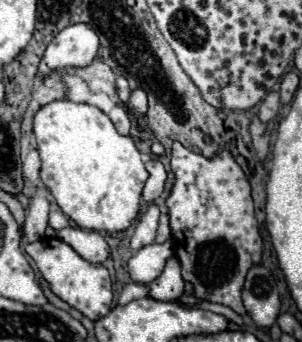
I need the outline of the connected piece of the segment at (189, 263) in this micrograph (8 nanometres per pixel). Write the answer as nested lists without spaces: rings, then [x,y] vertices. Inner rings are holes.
[[[174,144],[170,154],[170,166],[176,174],[176,180],[172,194],[166,200],[166,206],[170,214],[174,252],[182,264],[182,278],[194,284],[194,294],[198,298],[230,306],[236,314],[244,316],[246,308],[240,298],[244,276],[252,264],[260,264],[262,256],[262,238],[254,216],[254,202],[250,196],[248,178],[228,150],[222,150],[214,158],[204,158],[186,150],[182,144]]]

